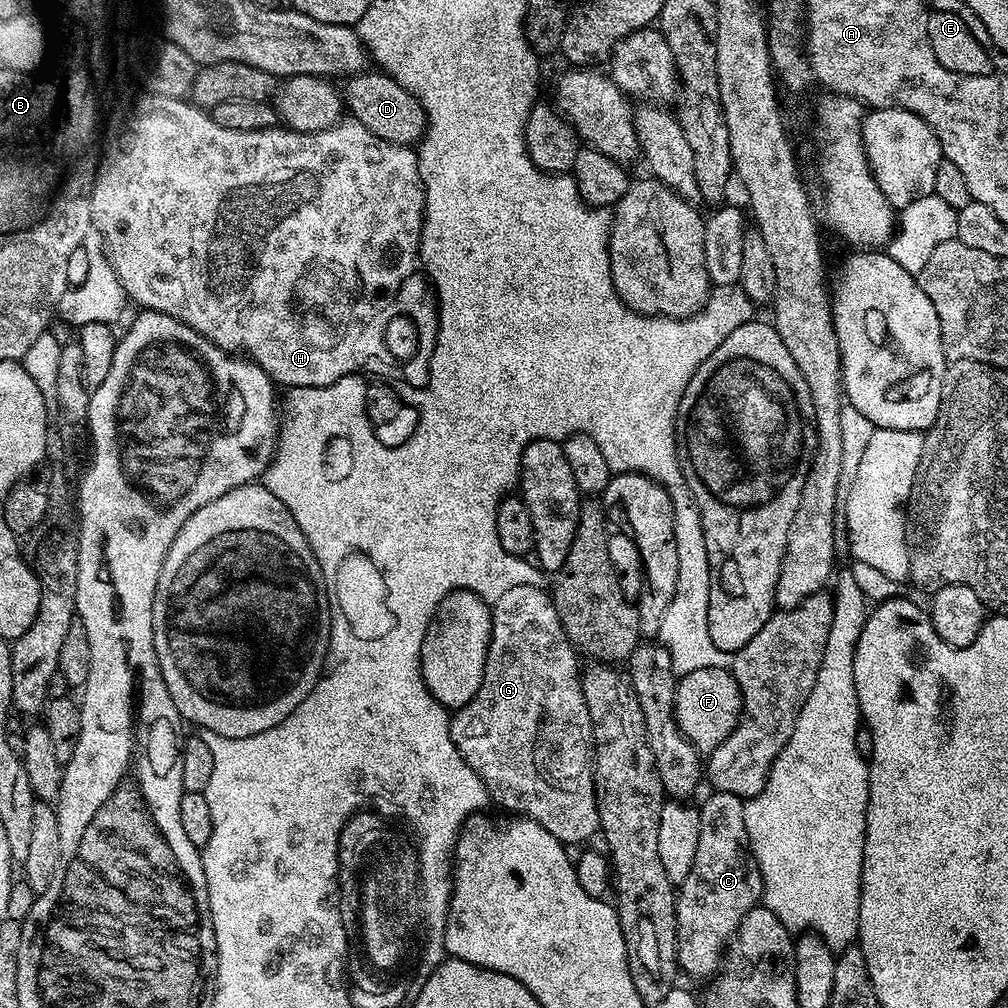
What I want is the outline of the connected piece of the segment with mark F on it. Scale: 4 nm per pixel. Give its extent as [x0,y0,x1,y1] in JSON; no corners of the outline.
[676,668,744,752]

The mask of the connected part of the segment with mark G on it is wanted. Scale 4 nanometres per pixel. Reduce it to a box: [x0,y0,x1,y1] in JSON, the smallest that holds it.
[450,584,600,846]

